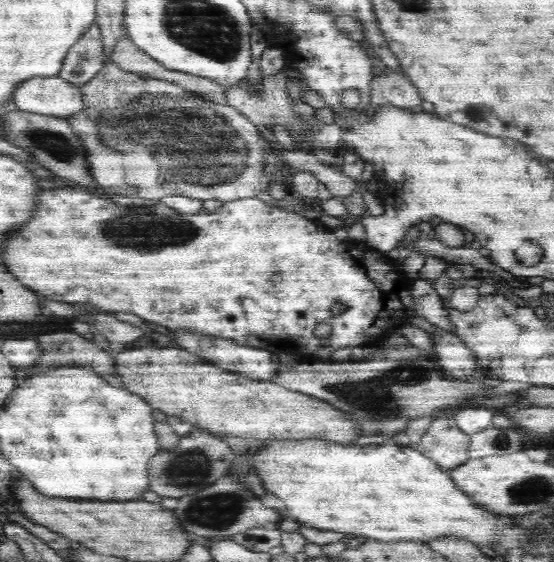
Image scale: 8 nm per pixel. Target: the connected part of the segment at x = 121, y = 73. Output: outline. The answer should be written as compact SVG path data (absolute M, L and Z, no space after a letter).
M106 61L92 79L76 88L82 109L66 115L64 120L84 148L84 163L92 182L112 197L144 197L156 201L174 195L227 202L254 197L255 187L269 183L260 174L264 152L256 126L226 103L196 97L197 93L176 89L176 85L168 85L166 81L140 79L112 61Z

